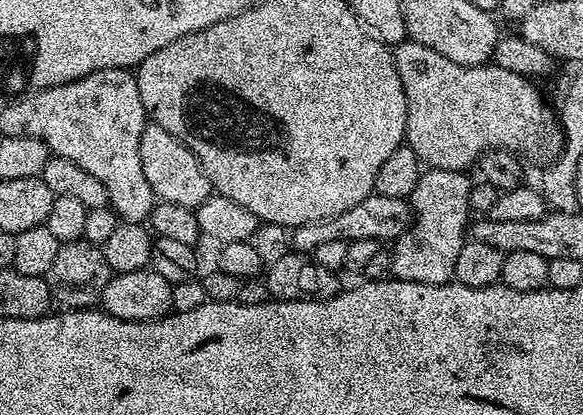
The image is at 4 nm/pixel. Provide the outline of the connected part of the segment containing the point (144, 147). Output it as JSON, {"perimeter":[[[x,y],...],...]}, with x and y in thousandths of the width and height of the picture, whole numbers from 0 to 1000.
{"perimeter":[[[250,294],[245,330],[238,330],[238,388],[245,388],[252,446],[259,446],[264,472],[274,487],[334,504],[367,467],[362,436],[345,405],[334,369],[328,369],[317,345],[293,330],[293,320],[286,320],[286,311],[280,311],[271,296]]]}

